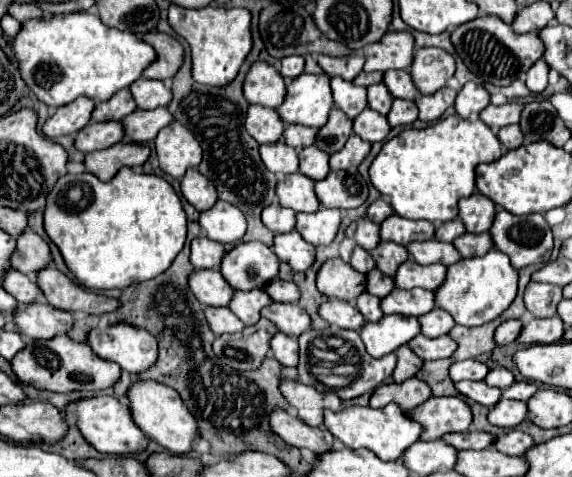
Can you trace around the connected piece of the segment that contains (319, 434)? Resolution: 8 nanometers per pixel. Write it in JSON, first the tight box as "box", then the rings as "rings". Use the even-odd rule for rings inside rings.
{"box":[270,409,334,453],"rings":[[[274,409],[270,413],[270,429],[292,447],[306,447],[314,453],[324,453],[334,447],[334,437],[326,427],[310,427],[284,409]]]}

